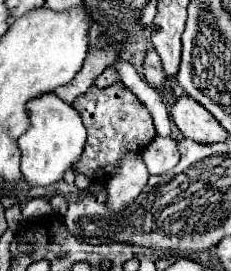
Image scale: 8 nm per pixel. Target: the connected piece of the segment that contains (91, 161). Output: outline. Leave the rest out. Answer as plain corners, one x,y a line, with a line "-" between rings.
116,82
108,88
90,86
86,94
74,100
72,106
82,116
82,122
88,130
86,148
80,160
74,164
74,174
82,174
92,182
106,182
108,174
116,170
116,164
122,160
122,156
128,152
142,152
156,136
150,112
122,82

